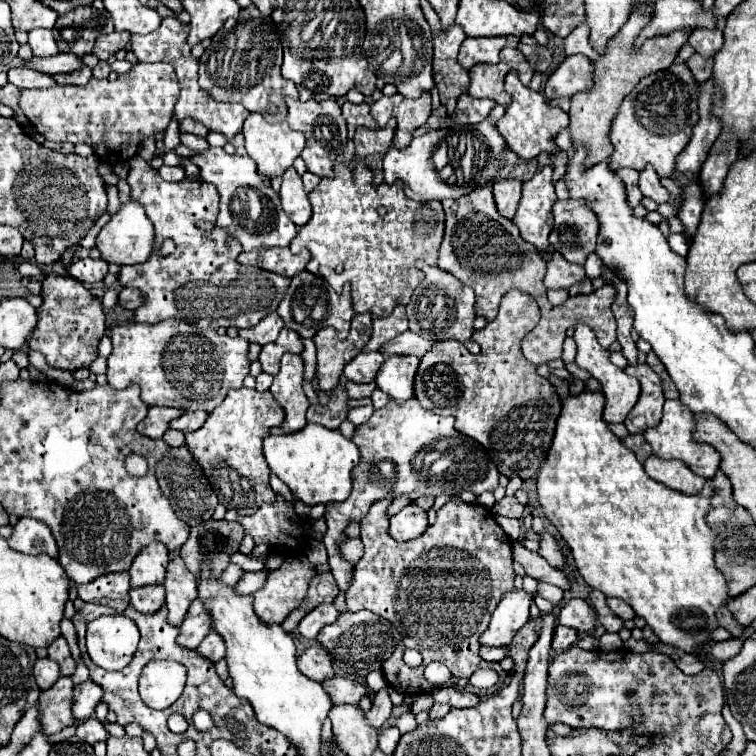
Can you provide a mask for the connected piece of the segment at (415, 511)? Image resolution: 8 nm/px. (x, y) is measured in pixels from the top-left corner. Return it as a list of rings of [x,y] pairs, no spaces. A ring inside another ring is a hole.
[[[409,504],[391,518],[389,534],[399,542],[407,542],[421,536],[427,530],[427,526],[427,512],[423,512],[417,504]]]

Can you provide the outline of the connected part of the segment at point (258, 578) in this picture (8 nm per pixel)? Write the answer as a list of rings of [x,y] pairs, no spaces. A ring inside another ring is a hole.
[[[245,572],[241,580],[237,582],[237,592],[250,595],[264,586],[266,578],[267,574],[264,572]]]

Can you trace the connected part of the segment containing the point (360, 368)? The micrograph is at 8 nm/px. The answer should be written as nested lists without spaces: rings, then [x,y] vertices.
[[[361,352],[357,358],[349,362],[349,366],[345,366],[343,376],[357,384],[369,384],[375,380],[377,370],[381,370],[381,362],[383,362],[381,352]]]

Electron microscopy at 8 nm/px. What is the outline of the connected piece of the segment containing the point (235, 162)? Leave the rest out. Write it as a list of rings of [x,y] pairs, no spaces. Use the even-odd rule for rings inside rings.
[[[209,148],[205,154],[195,156],[193,162],[199,166],[201,180],[213,184],[221,194],[221,210],[217,216],[217,226],[229,230],[229,234],[241,242],[245,252],[255,250],[255,248],[275,248],[275,246],[289,246],[291,244],[291,240],[297,234],[297,226],[283,212],[281,202],[279,202],[279,194],[271,188],[269,178],[265,178],[257,172],[257,166],[249,158],[245,148],[237,148],[235,154],[227,154],[223,148]],[[249,188],[259,194],[259,200],[263,206],[263,212],[259,214],[257,220],[253,220],[247,210],[247,200],[249,200],[247,190]]]

